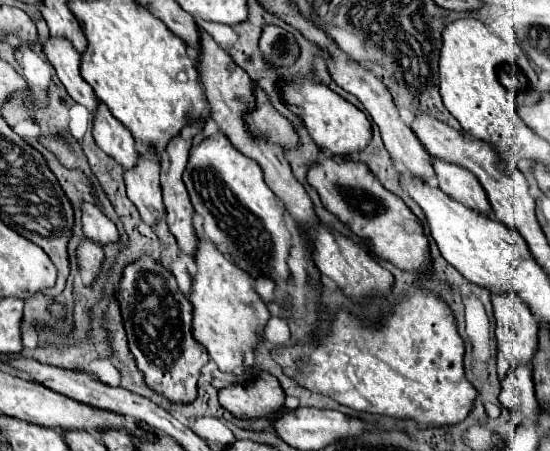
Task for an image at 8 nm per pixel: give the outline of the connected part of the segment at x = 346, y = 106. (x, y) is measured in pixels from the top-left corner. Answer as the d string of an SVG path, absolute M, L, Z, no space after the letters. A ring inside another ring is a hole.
M299 77L283 83L281 91L287 107L303 119L309 135L315 137L315 143L319 143L321 149L327 149L333 155L351 155L363 151L369 145L373 129L367 115L349 101L345 101L335 91L331 91L327 85L311 83L309 79Z

